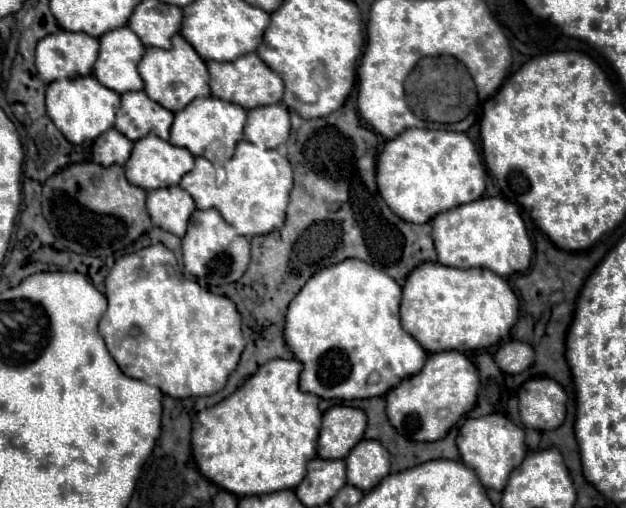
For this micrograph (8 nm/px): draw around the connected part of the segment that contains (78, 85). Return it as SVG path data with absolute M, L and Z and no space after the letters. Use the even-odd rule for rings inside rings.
M92 74L54 80L46 88L46 112L56 124L56 128L72 144L84 144L88 140L96 140L96 136L112 128L118 108L120 108L120 94L112 92L110 88L104 88Z

